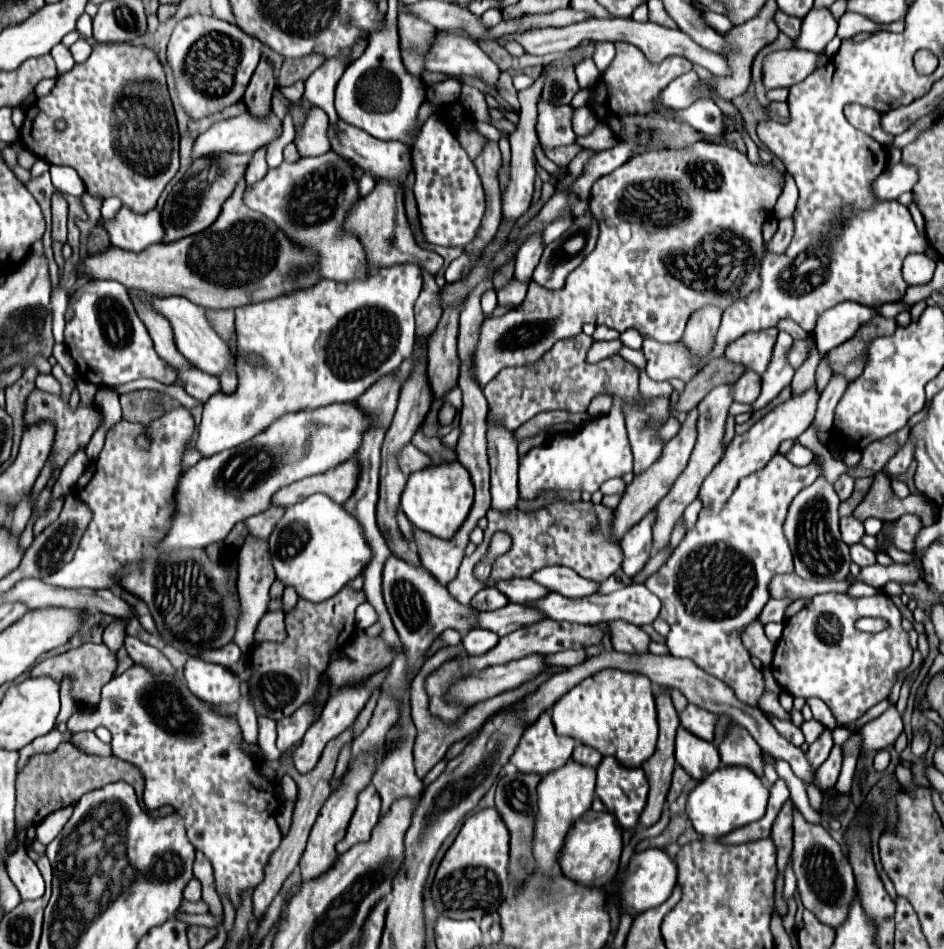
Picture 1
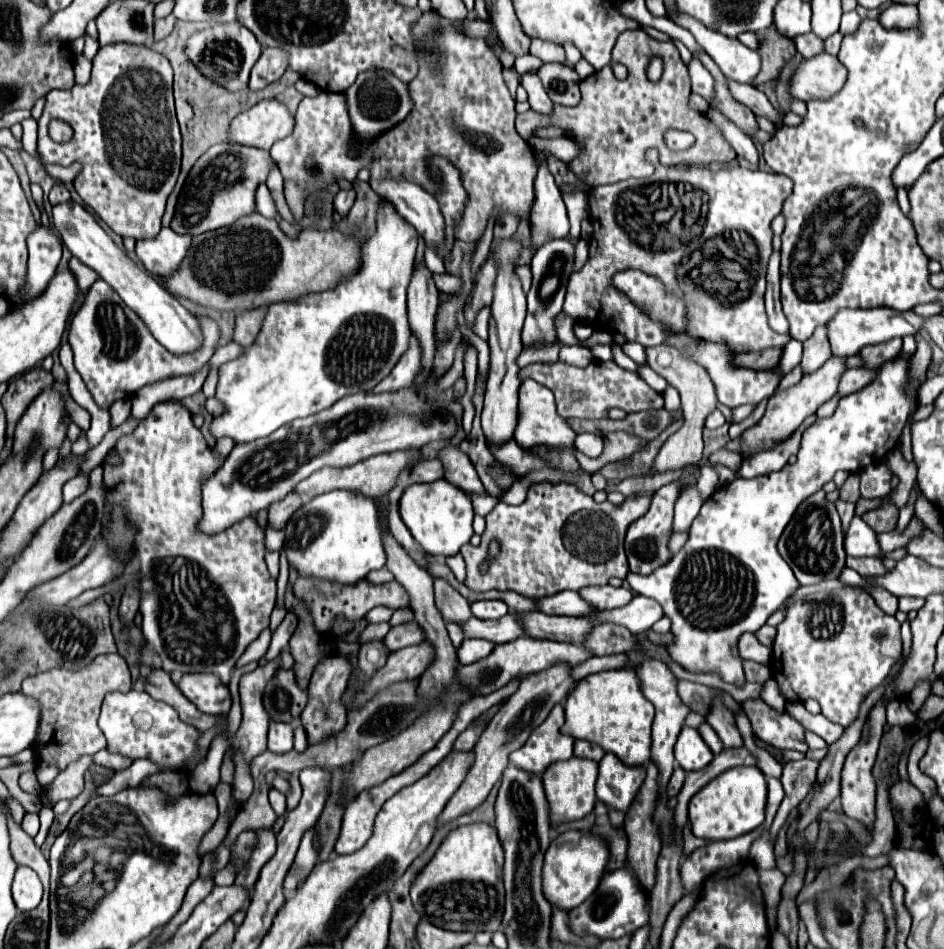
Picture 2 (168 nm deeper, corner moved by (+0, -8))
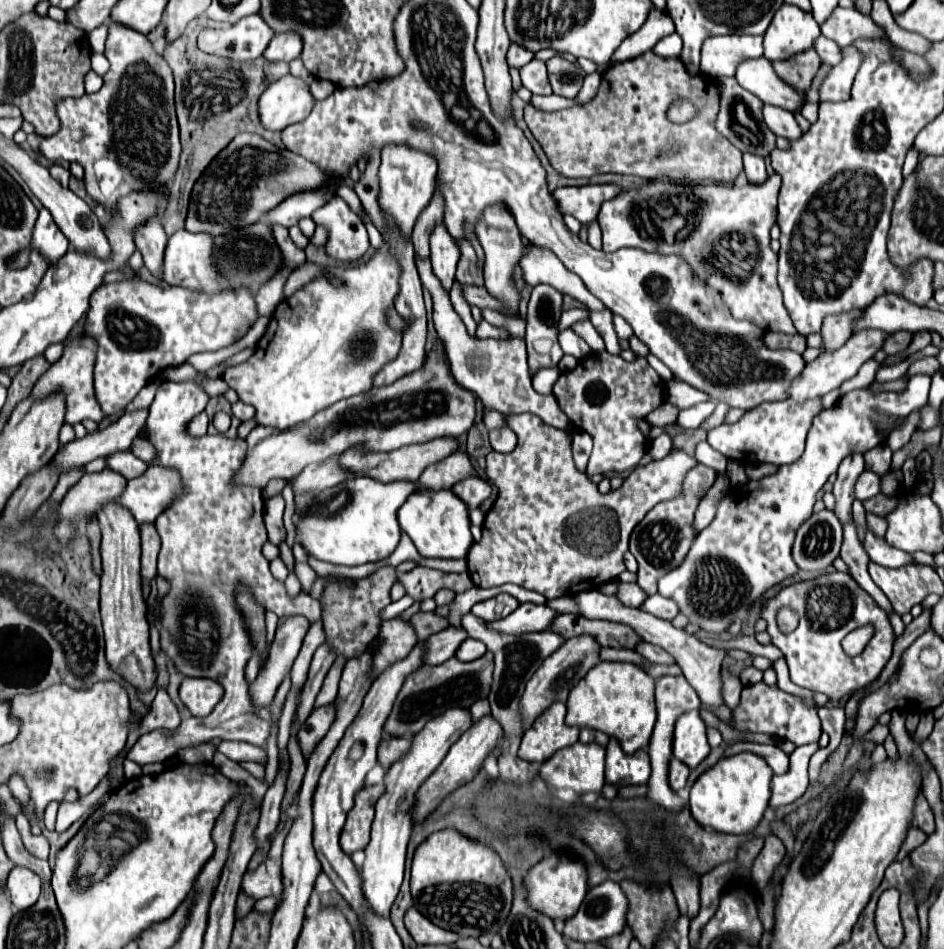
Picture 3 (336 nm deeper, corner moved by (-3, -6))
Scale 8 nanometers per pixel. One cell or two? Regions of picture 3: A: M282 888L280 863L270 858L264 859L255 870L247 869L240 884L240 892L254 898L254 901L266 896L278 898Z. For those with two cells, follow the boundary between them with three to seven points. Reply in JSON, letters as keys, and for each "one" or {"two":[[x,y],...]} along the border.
{"A":"one"}

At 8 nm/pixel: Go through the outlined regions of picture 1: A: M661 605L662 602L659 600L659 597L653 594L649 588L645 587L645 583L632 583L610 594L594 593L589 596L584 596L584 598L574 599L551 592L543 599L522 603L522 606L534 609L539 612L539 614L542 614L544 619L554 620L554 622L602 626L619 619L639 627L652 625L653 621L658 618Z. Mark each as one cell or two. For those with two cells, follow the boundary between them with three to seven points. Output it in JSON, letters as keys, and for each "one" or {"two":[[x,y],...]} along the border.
{"A":"one"}

